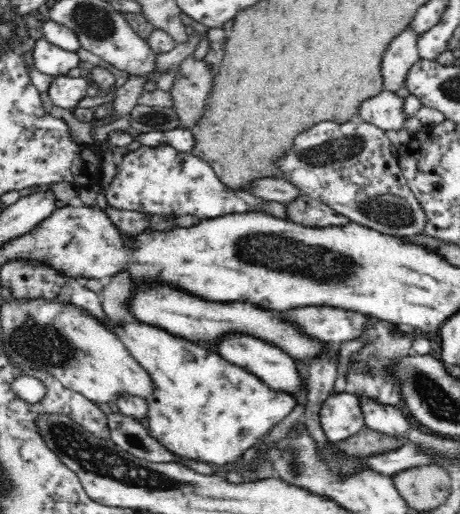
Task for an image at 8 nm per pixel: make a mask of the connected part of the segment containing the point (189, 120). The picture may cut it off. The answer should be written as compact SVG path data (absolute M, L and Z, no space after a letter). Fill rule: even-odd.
M192 57L180 63L180 75L170 91L174 103L174 127L191 130L203 117L215 72L215 67L209 69L203 60L196 61Z

